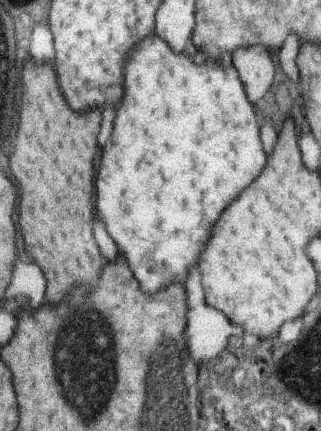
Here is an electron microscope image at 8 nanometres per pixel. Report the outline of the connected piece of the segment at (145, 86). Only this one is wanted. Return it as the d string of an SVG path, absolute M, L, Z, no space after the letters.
M157 36L137 48L137 56L129 64L129 96L117 108L113 140L105 146L105 160L101 160L97 214L119 252L129 260L129 268L137 272L143 292L155 295L175 283L184 286L221 212L261 174L266 166L266 152L261 146L257 123L255 110L233 66L195 66L191 58L175 54Z

